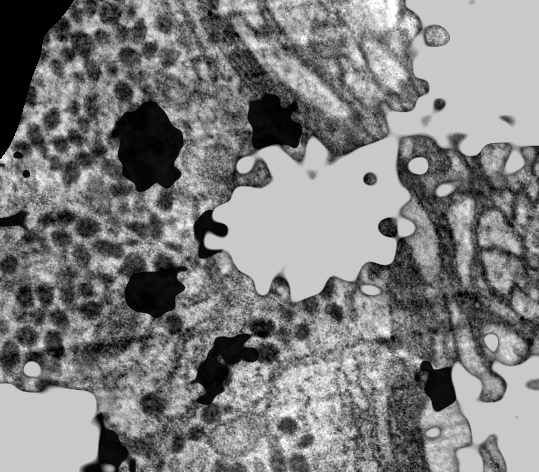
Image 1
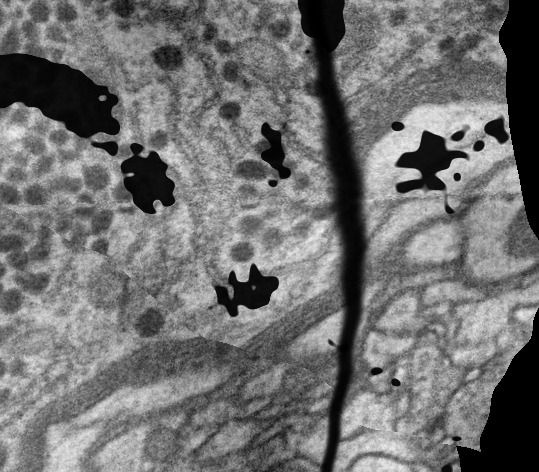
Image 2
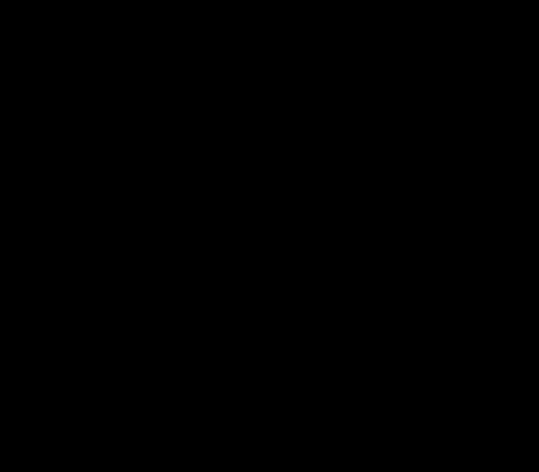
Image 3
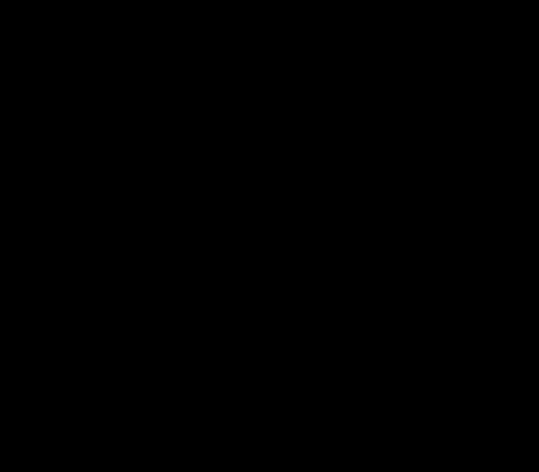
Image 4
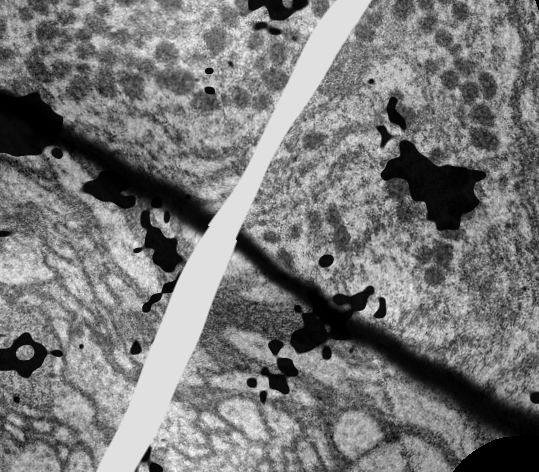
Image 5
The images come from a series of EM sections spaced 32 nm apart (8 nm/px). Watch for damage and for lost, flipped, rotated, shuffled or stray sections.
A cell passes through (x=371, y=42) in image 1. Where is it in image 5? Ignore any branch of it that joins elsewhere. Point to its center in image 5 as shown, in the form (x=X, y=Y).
(x=70, y=274)

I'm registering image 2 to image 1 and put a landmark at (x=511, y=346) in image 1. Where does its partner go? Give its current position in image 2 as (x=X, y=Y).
(x=441, y=251)

